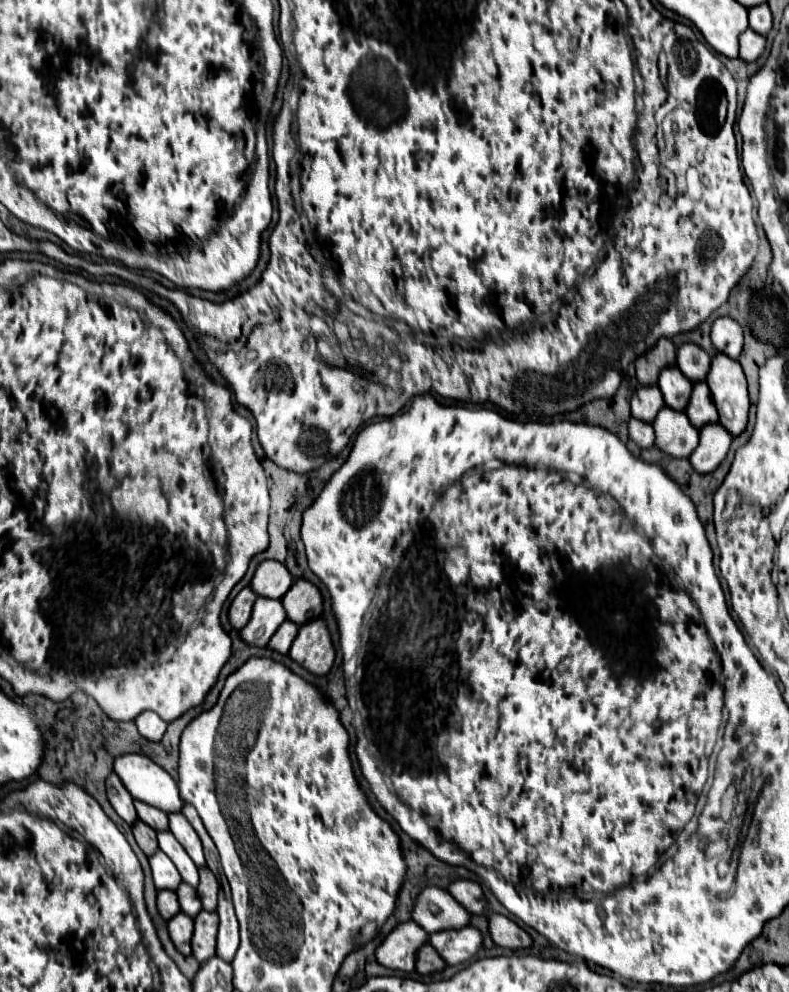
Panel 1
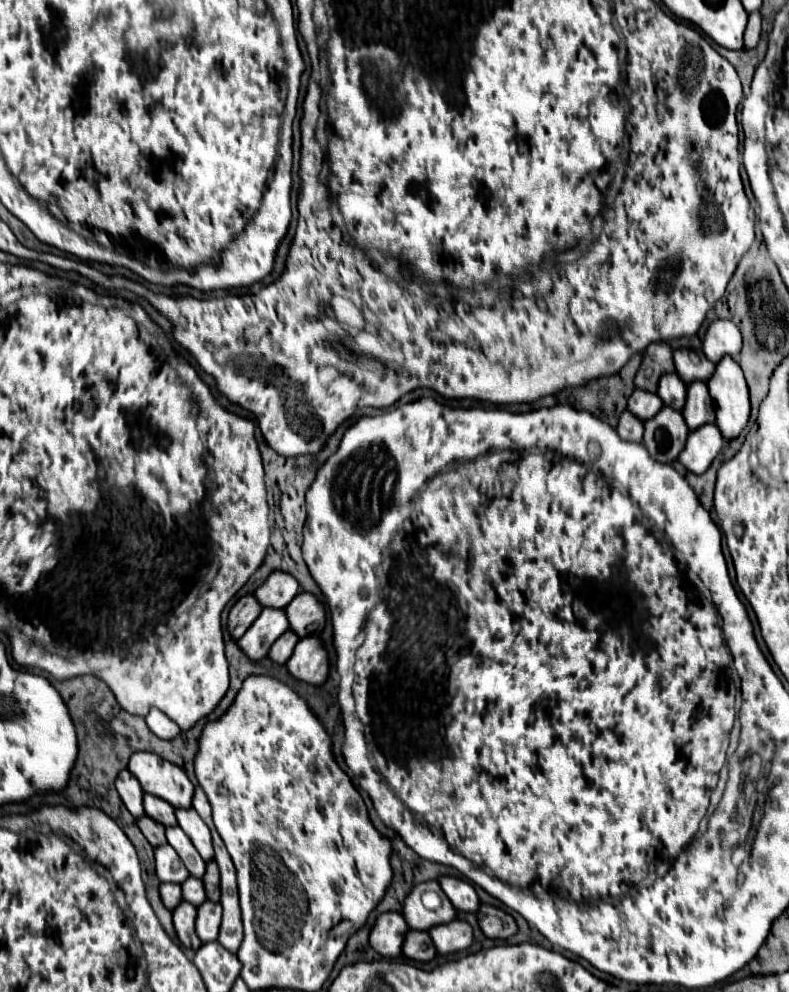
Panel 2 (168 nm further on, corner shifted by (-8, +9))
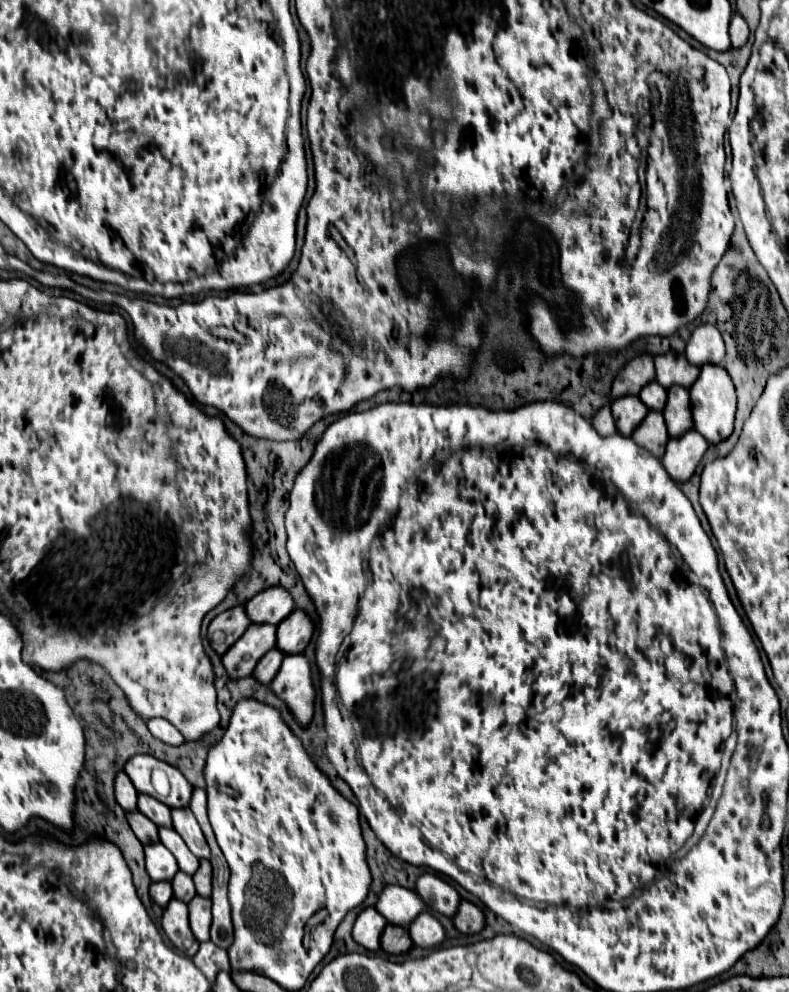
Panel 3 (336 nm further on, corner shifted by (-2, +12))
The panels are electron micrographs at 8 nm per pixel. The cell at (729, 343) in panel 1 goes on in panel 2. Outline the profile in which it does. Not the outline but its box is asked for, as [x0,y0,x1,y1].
[702,320,742,364]

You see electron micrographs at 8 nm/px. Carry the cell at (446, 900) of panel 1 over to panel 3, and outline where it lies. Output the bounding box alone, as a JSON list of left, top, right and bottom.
[376,885,428,927]

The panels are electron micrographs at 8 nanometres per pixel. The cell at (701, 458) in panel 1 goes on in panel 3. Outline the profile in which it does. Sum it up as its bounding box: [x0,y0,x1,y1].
[662,429,708,483]

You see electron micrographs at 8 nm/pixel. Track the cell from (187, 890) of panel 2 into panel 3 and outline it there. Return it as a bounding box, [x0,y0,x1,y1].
[172,871,196,903]

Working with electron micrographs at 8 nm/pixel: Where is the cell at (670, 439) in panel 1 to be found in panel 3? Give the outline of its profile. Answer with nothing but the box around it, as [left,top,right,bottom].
[632,411,668,457]

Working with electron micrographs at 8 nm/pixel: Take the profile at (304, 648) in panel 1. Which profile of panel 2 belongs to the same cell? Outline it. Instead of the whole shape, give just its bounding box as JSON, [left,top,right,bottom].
[286,636,328,686]

